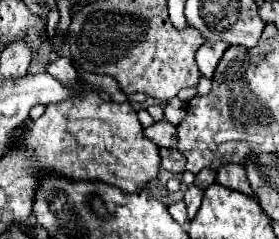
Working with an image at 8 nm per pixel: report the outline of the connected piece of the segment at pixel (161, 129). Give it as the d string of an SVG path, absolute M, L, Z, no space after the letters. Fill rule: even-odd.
M167 120L155 122L149 128L143 128L143 136L147 136L157 146L165 146L165 148L175 148L175 144L177 144L177 140L175 140L175 126L169 124Z

